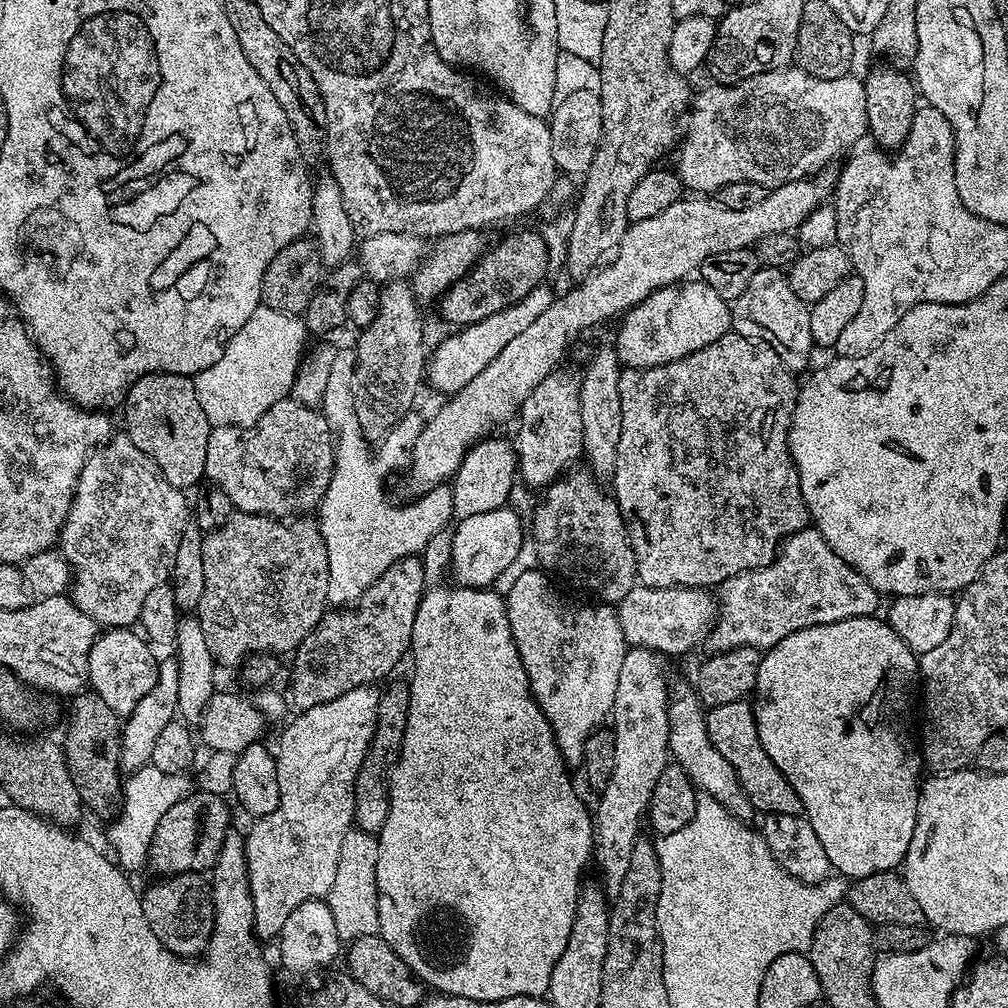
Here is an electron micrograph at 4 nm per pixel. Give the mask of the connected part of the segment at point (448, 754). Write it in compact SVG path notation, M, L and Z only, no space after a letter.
M451 586L452 588L432 588L429 587L420 599L418 610L414 614L414 630L412 631L412 646L410 649L410 660L412 656L412 680L408 684L408 717L406 718L406 730L402 738L400 753L396 758L396 763L386 776L388 786L388 813L386 822L378 834L378 922L380 923L380 935L386 943L406 962L406 966L412 971L417 980L423 982L429 989L446 996L461 996L471 1000L505 1000L515 996L535 996L543 997L550 986L550 974L562 958L562 950L566 950L566 938L570 938L570 926L576 916L576 898L580 893L582 877L580 877L580 867L584 863L591 861L594 856L594 816L582 801L576 797L576 792L572 789L572 780L568 777L569 769L566 767L564 759L560 757L560 751L556 746L556 739L552 737L552 727L544 719L540 707L532 699L532 689L528 687L528 675L520 661L520 655L516 649L516 643L510 630L508 621L508 605L505 597L499 591L488 588L462 588Z

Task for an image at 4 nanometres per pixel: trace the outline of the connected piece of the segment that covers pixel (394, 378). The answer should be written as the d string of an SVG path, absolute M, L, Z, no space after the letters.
M393 278L380 289L380 301L374 320L359 331L356 350L355 378L357 384L357 416L361 430L369 443L381 441L389 430L396 426L400 418L413 409L418 386L426 372L428 346L424 344L424 320L420 317L416 295L407 279Z

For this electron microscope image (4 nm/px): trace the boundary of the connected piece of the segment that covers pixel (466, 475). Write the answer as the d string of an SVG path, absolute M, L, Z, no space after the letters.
M488 436L472 445L472 448L464 455L459 470L451 481L453 515L459 519L470 517L473 514L486 513L503 507L514 482L518 465L516 462L513 445L495 436Z

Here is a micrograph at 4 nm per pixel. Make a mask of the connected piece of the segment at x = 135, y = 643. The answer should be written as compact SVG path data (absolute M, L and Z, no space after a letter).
M109 628L101 631L88 655L88 682L117 716L127 718L134 706L154 690L158 656L151 652L149 641L139 631Z

